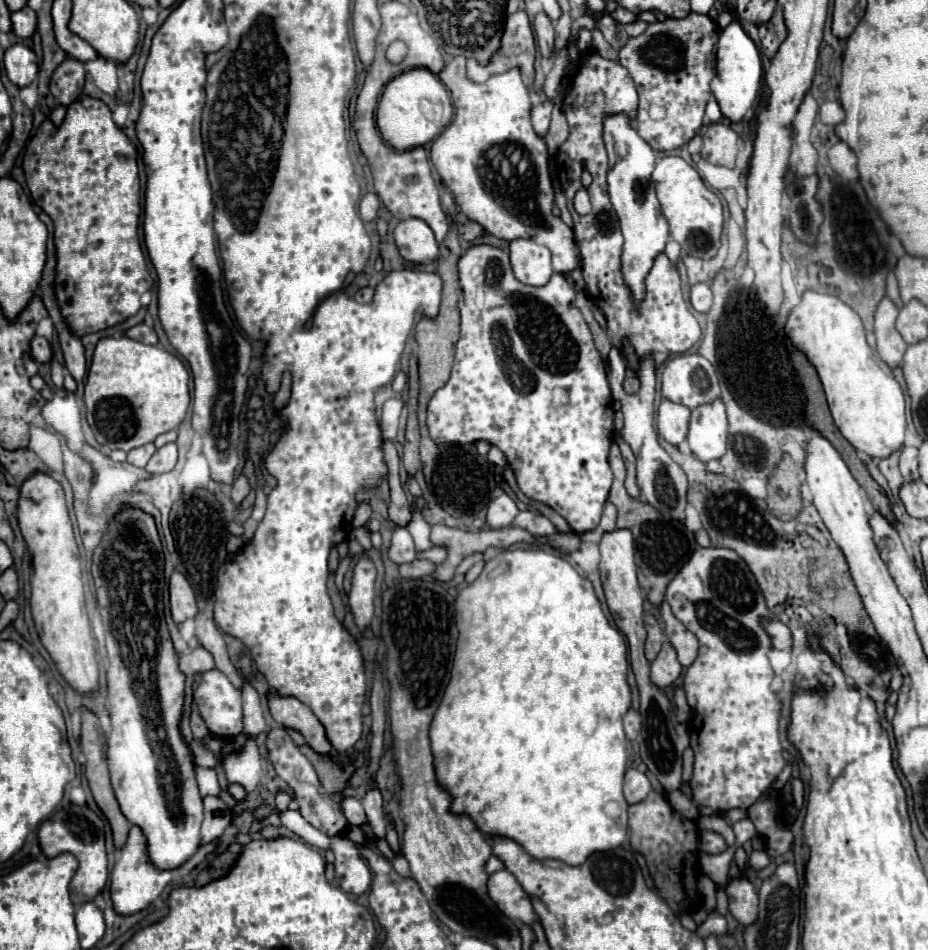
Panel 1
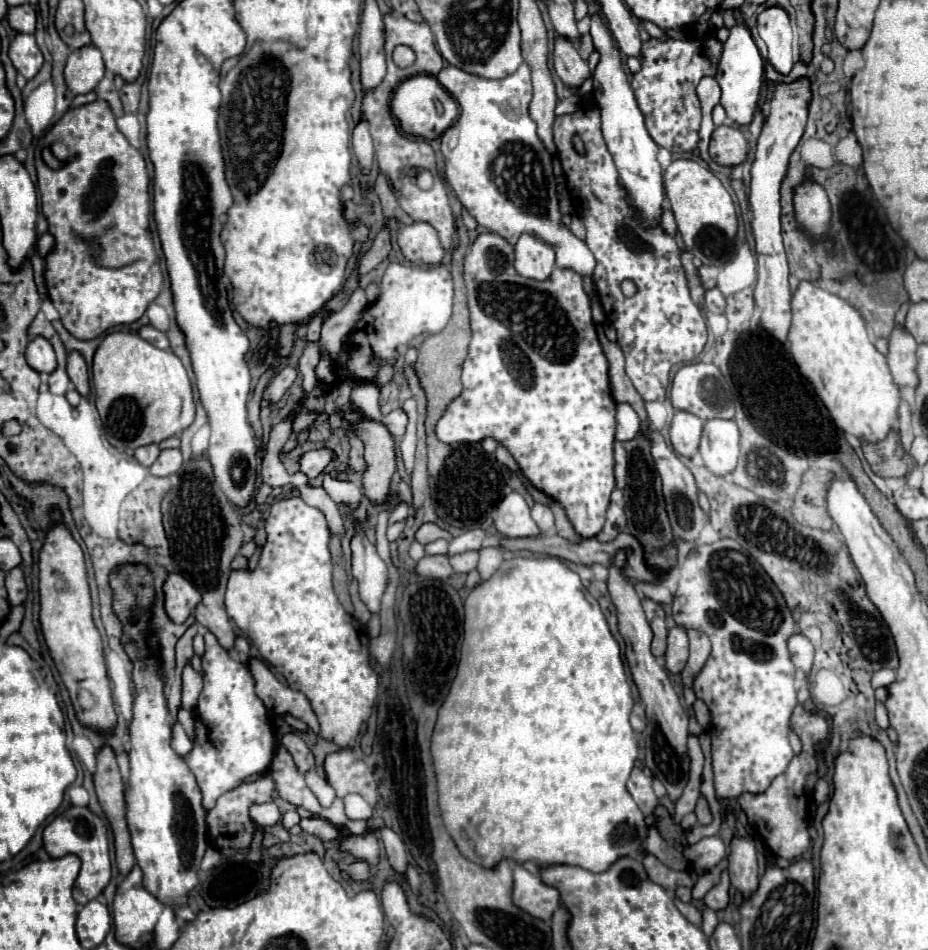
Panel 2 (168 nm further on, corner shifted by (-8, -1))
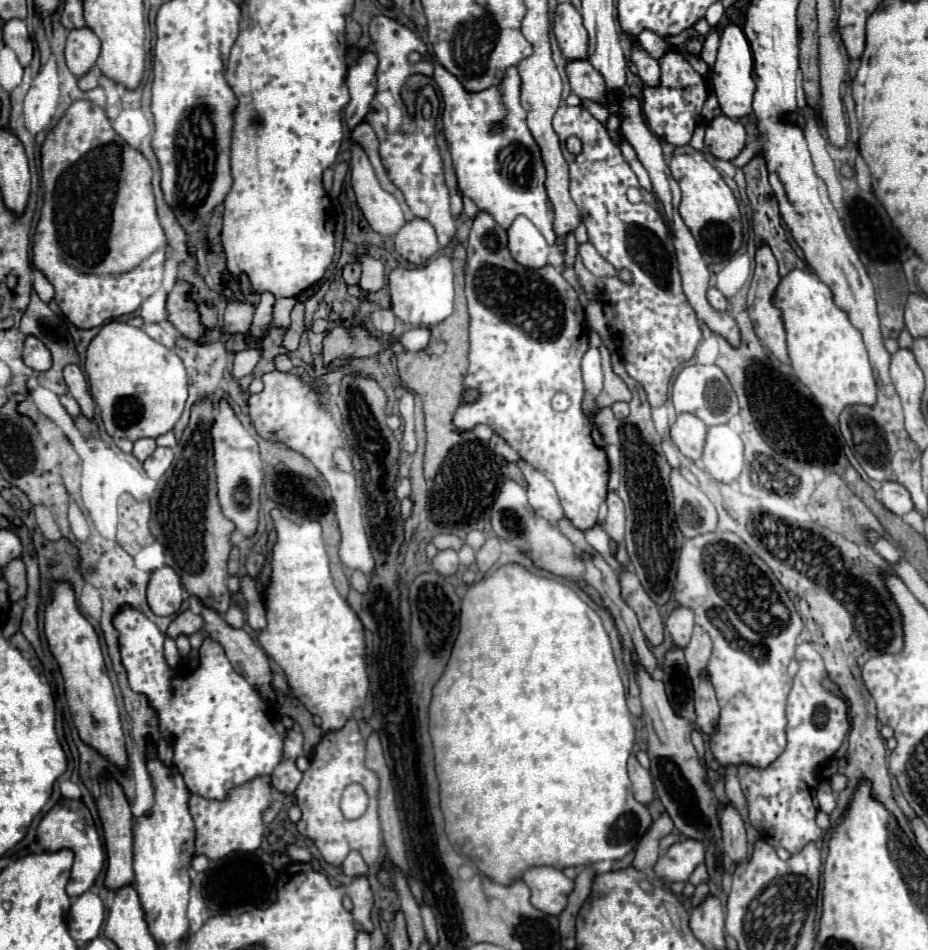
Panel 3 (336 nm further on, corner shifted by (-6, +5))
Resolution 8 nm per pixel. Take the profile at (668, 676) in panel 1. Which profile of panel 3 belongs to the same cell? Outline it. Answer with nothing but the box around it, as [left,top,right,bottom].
[666,607,694,649]

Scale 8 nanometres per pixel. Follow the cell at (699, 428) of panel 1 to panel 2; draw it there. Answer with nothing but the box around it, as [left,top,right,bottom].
[700,419,740,477]

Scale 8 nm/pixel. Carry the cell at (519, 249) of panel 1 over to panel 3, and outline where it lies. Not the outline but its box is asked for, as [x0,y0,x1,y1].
[508,217,550,269]

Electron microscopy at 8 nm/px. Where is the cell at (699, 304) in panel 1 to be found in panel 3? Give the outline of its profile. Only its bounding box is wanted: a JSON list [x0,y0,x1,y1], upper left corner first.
[708,287,728,311]

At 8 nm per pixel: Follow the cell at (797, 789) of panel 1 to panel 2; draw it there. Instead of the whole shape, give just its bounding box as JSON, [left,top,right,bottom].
[814,779,829,804]

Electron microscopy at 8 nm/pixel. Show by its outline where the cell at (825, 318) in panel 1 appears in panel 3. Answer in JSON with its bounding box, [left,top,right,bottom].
[774,269,876,430]

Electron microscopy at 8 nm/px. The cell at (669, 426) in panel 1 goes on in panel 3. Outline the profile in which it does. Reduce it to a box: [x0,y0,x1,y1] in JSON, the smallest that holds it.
[670,413,706,461]

